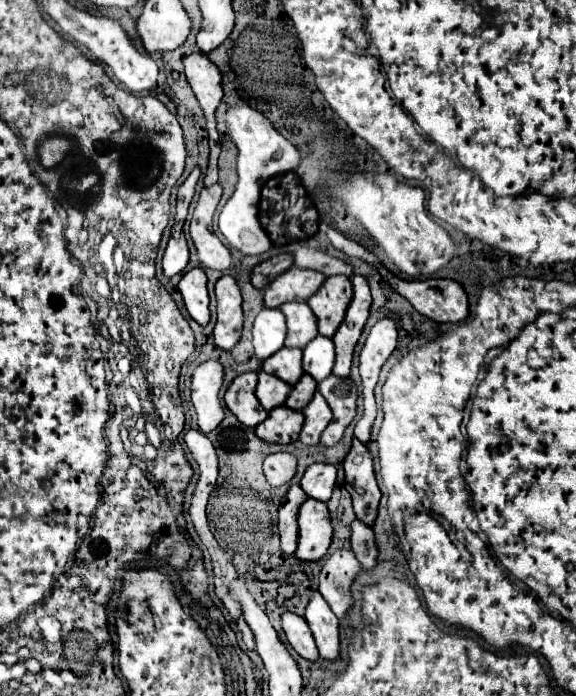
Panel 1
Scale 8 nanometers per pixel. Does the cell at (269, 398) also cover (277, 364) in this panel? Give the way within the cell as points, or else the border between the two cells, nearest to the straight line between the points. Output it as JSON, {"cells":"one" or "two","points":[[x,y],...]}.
{"cells":"two","points":[[261,368],[267,374],[273,374],[273,376],[281,378],[283,382],[287,382],[292,387]]}

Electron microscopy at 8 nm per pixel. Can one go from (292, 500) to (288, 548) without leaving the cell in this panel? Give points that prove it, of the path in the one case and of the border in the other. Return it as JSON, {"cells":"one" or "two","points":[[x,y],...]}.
{"cells":"one","points":[[292,523]]}

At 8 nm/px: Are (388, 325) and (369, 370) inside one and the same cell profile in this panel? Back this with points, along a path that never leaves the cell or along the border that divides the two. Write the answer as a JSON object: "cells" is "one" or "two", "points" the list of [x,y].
{"cells":"one","points":[[367,365]]}

